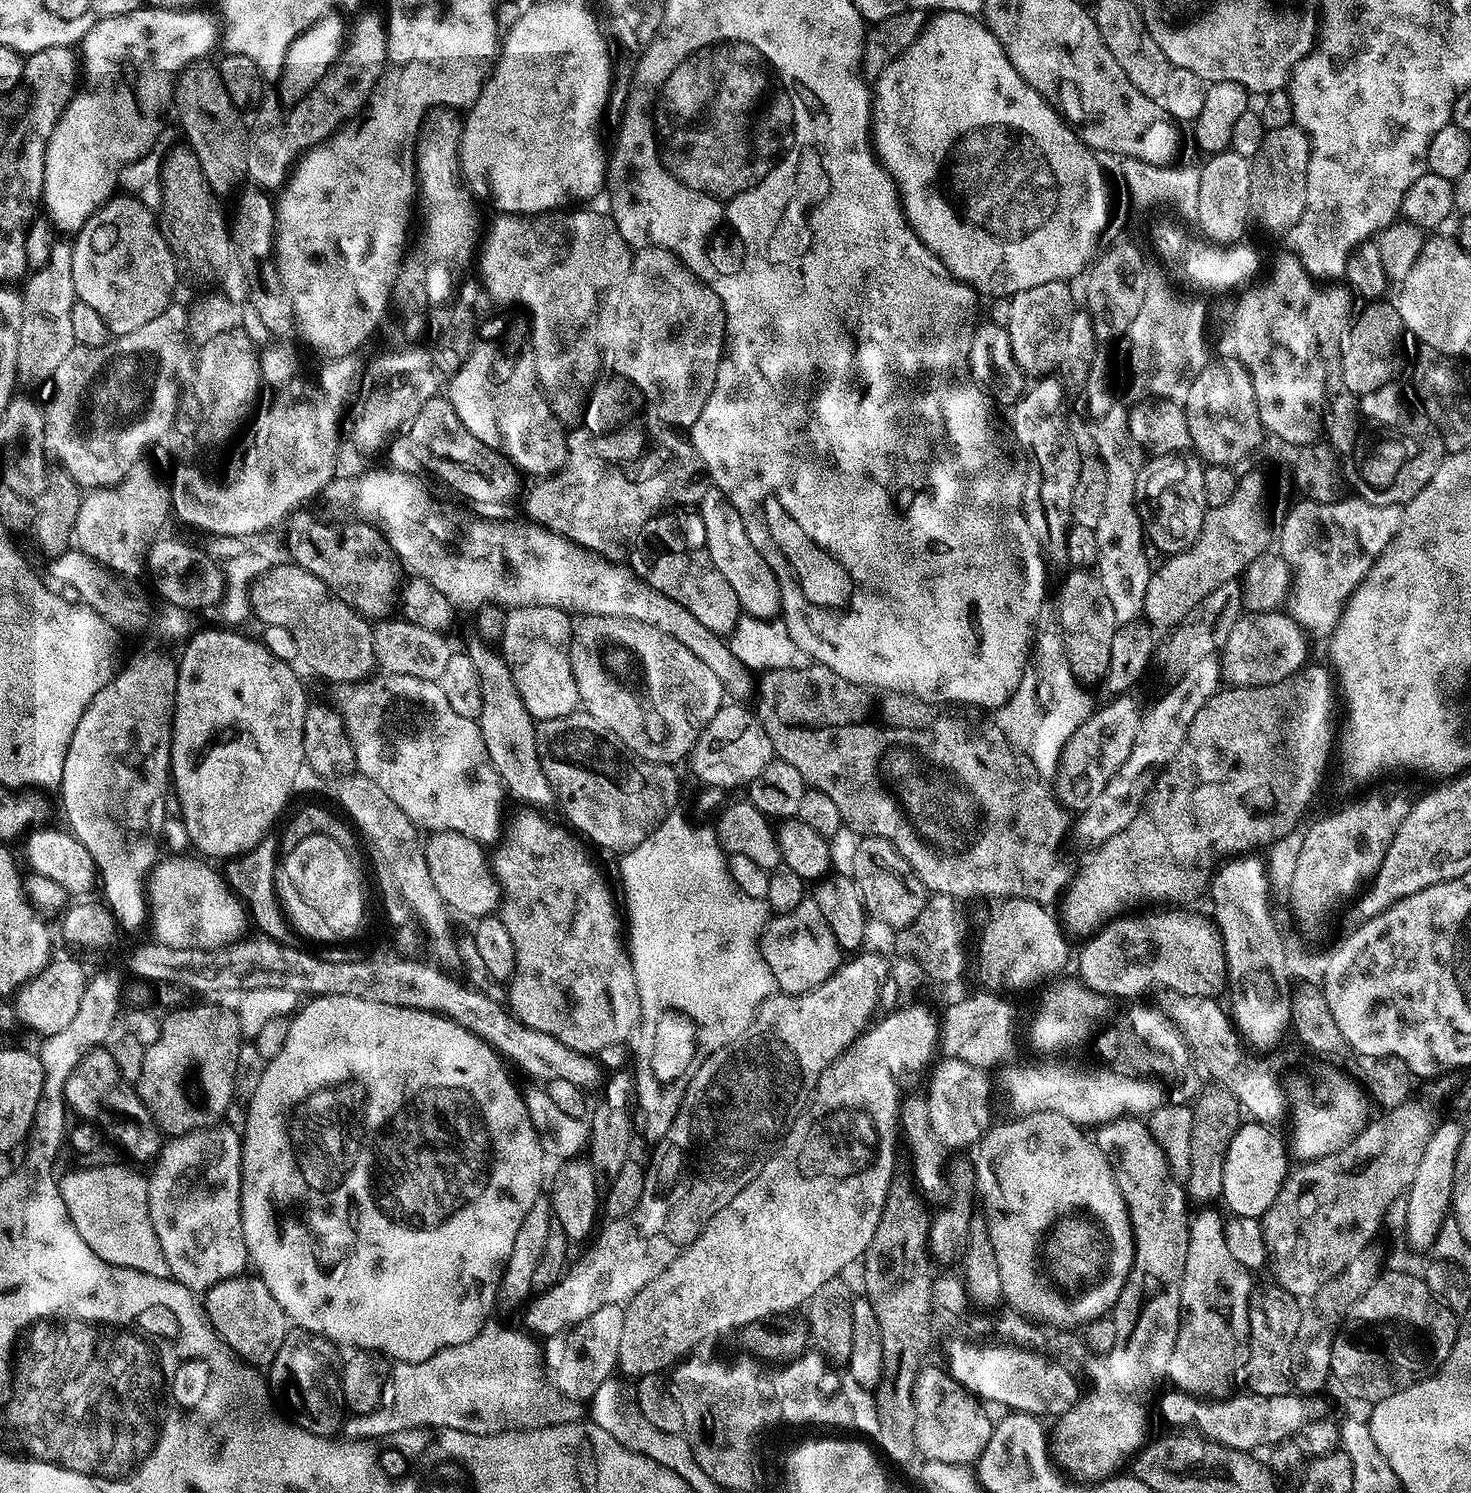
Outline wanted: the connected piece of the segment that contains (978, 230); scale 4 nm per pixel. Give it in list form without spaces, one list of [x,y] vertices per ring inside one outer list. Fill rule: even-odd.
[[[937,11],[936,16],[927,21],[924,29],[920,31],[920,35],[913,40],[912,45],[898,57],[894,58],[884,69],[881,70],[879,76],[874,80],[874,91],[872,92],[872,126],[870,135],[872,137],[872,147],[876,154],[876,159],[884,165],[885,170],[892,175],[892,181],[896,183],[896,190],[900,194],[900,207],[904,209],[904,217],[908,219],[908,225],[918,234],[918,238],[931,252],[940,259],[941,265],[949,276],[953,276],[955,280],[960,280],[963,284],[968,284],[971,288],[976,289],[977,293],[988,295],[988,298],[1011,298],[1016,296],[1022,290],[1030,290],[1030,286],[1042,286],[1042,282],[1054,282],[1055,280],[1071,281],[1071,276],[1076,276],[1085,271],[1093,263],[1094,257],[1097,255],[1098,247],[1096,243],[1100,240],[1100,231],[1108,224],[1108,188],[1104,185],[1104,172],[1100,169],[1100,164],[1095,160],[1097,157],[1084,149],[1084,144],[1075,136],[1077,133],[1073,131],[1067,120],[1063,119],[1059,112],[1042,98],[1042,94],[1038,94],[1038,90],[1034,90],[1022,78],[1022,74],[1018,74],[1018,70],[1014,70],[1014,66],[1006,58],[1006,54],[1002,50],[1002,46],[998,42],[998,38],[994,38],[994,34],[985,26],[975,15],[966,12],[942,12]],[[1080,172],[1088,172],[1084,176],[1084,193],[1080,196]]]

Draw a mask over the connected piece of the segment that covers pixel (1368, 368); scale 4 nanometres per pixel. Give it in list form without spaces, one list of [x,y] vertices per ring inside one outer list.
[[[1372,302],[1367,305],[1369,308],[1364,308],[1361,312],[1359,309],[1339,349],[1340,376],[1349,388],[1349,393],[1373,392],[1397,379],[1396,371],[1400,368],[1400,332],[1405,331],[1405,326],[1400,320],[1395,303],[1384,303]]]

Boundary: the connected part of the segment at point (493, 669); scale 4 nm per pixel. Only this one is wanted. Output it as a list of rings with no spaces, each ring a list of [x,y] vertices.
[[[473,638],[466,649],[466,655],[478,672],[478,686],[482,686],[482,714],[478,723],[482,742],[486,742],[486,754],[490,754],[490,762],[500,776],[500,781],[504,783],[504,791],[509,797],[521,800],[524,803],[521,805],[529,809],[548,810],[544,808],[556,804],[556,795],[538,758],[537,721],[526,710],[503,655],[497,651],[492,652],[491,648],[493,647],[485,641]]]

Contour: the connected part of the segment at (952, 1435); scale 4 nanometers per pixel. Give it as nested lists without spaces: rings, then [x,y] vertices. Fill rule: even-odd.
[[[932,1362],[925,1363],[914,1382],[916,1445],[920,1448],[921,1457],[934,1463],[975,1465],[994,1431],[994,1420],[988,1417],[987,1410],[947,1370],[935,1368]]]

